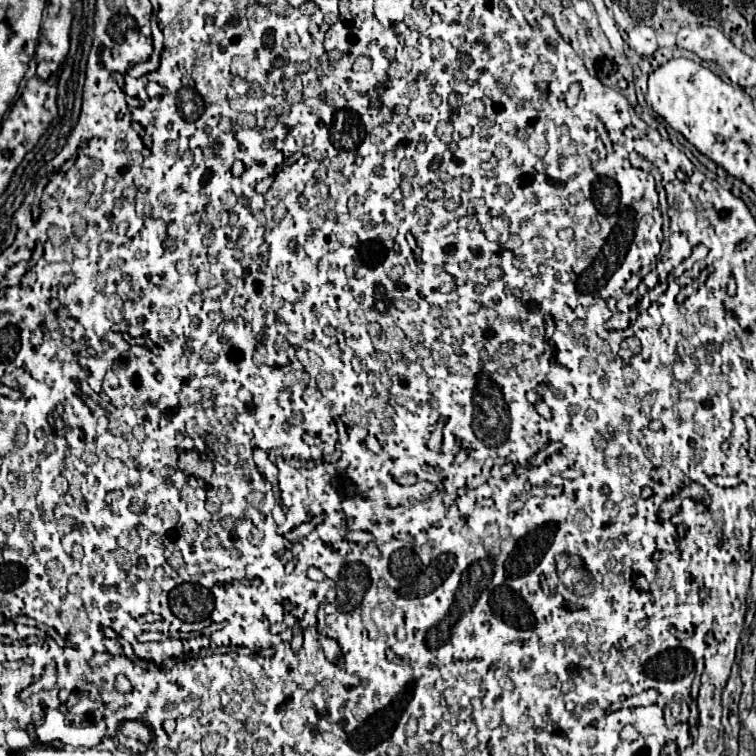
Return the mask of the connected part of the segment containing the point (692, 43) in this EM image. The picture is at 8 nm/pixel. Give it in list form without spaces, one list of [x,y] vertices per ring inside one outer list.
[[[716,27],[680,29],[678,47],[696,53],[704,61],[716,61],[732,83],[746,87],[746,71],[752,71],[752,57],[738,51]]]

